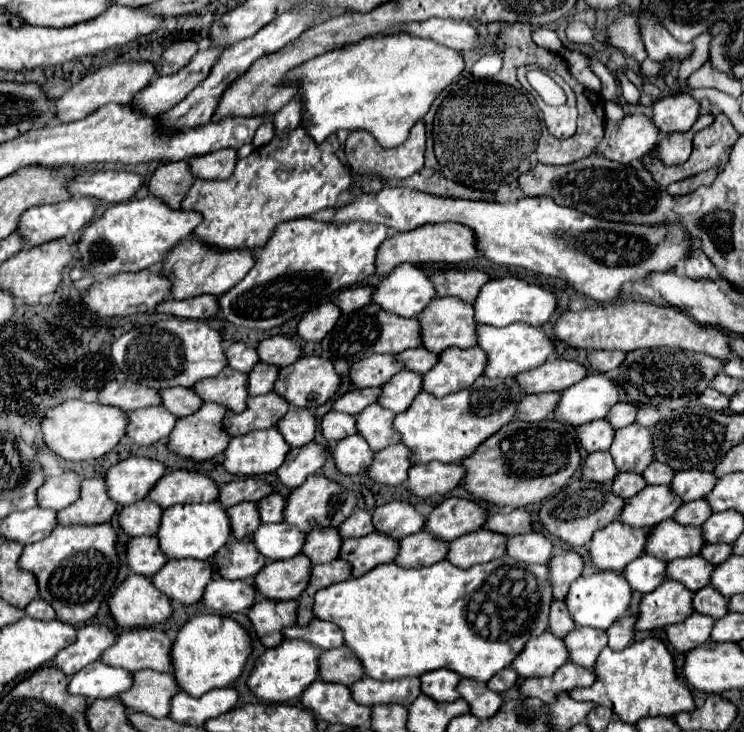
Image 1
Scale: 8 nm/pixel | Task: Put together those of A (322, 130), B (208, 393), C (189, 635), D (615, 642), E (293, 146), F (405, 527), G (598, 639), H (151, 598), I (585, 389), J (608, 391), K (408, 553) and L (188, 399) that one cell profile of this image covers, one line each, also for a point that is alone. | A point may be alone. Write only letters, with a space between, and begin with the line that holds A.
A
B
C
D
E
F
G
H
I J
K
L

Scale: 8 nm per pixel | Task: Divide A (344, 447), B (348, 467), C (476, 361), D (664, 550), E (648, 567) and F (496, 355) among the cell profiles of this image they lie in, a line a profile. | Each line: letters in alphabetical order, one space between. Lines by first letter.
A B
C
D
E
F

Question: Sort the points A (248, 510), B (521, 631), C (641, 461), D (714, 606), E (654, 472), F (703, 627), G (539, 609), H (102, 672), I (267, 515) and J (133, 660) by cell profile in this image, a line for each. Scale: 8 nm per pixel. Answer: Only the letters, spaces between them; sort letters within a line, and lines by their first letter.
A
B G
C
D
E
F
H
I
J

